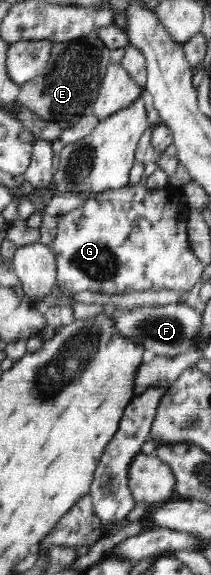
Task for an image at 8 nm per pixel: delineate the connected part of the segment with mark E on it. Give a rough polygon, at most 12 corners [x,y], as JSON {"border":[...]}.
{"border":[[96,32],[54,43],[18,103],[73,125],[93,113],[110,48]]}

